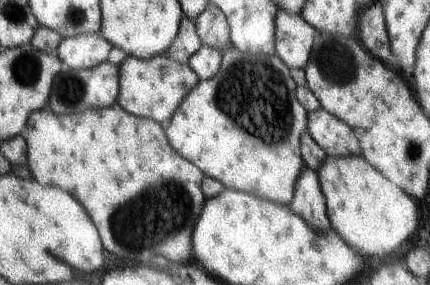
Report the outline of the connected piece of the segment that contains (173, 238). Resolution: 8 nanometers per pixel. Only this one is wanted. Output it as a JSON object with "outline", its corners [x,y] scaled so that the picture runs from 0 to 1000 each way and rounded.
{"outline":[[[109,375],[70,400],[53,481],[65,519],[63,582],[81,632],[95,649],[126,639],[163,674],[205,744],[251,884],[340,933],[360,919],[381,926],[381,912],[449,909],[447,807],[479,698],[467,663],[477,611],[395,512],[370,428],[302,400],[284,375],[205,382],[149,407],[126,400]]]}

